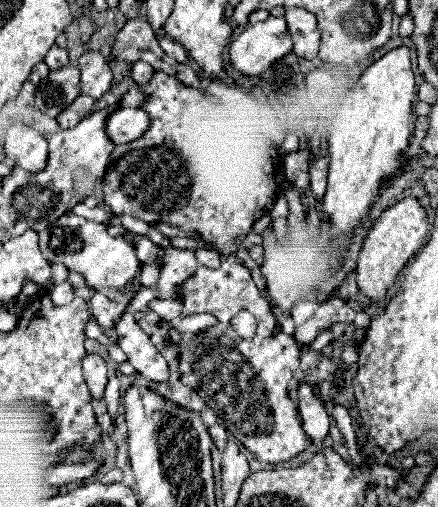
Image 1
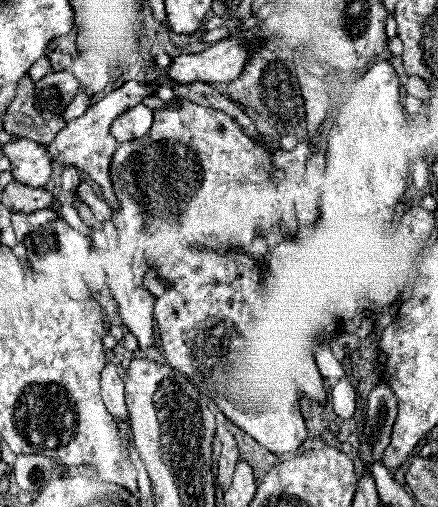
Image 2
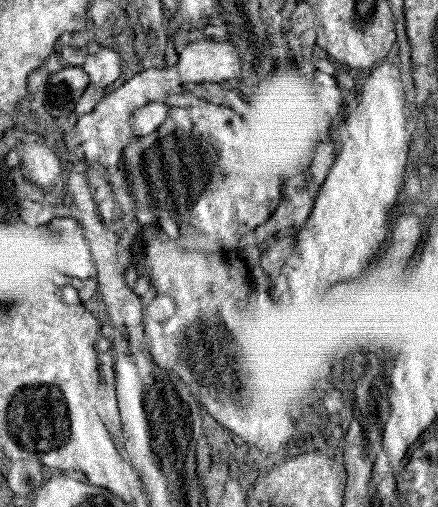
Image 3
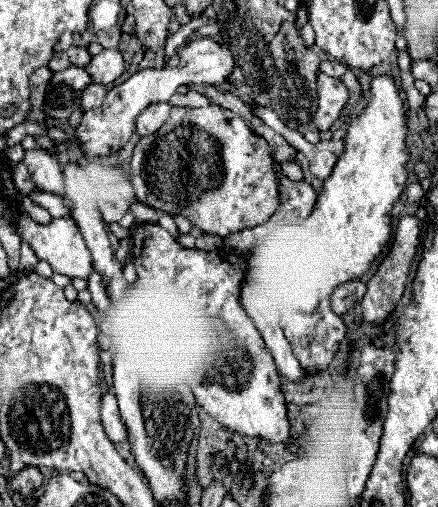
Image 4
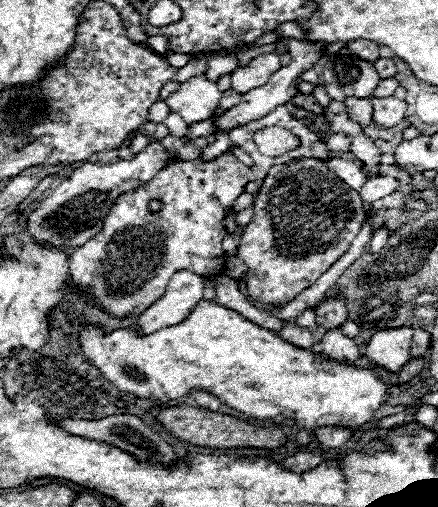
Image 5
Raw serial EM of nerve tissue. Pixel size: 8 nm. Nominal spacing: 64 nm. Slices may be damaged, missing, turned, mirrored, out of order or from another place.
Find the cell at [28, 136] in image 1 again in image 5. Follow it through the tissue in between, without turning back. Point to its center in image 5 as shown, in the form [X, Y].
[262, 68]

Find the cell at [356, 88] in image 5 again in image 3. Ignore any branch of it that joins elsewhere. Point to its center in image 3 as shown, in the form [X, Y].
[63, 91]

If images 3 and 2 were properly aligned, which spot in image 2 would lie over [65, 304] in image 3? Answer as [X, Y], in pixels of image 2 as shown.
[73, 298]

